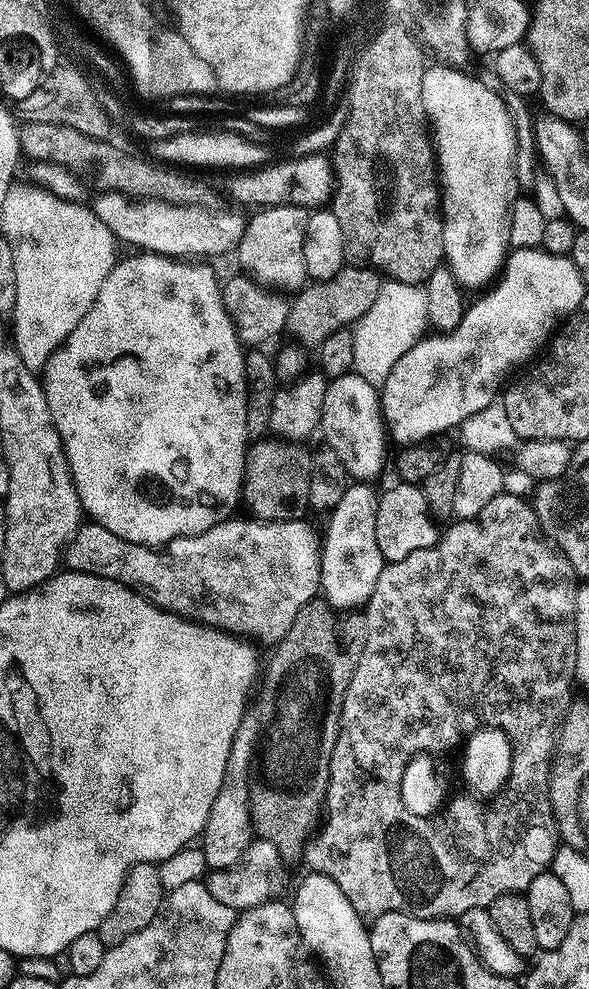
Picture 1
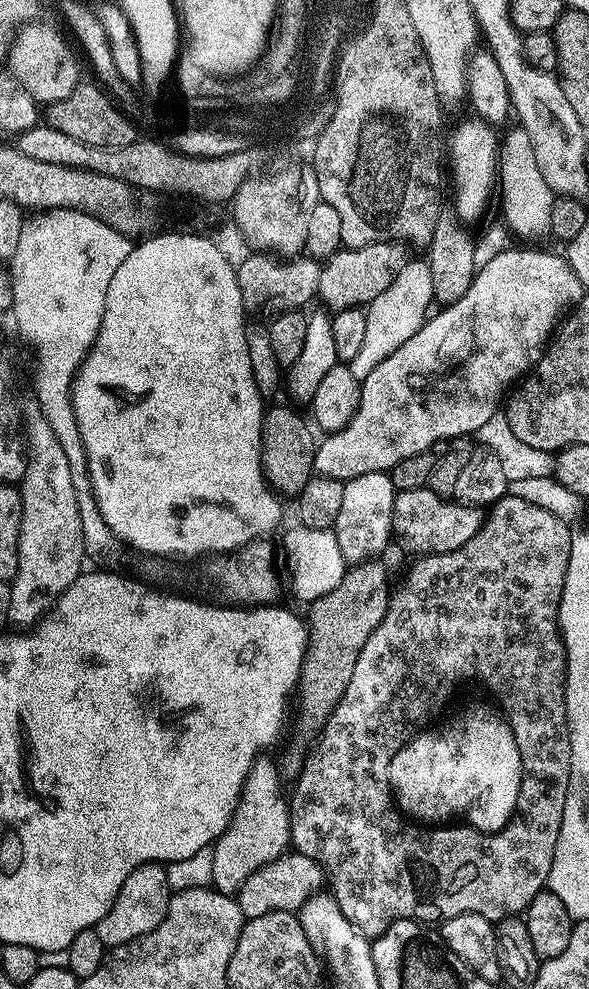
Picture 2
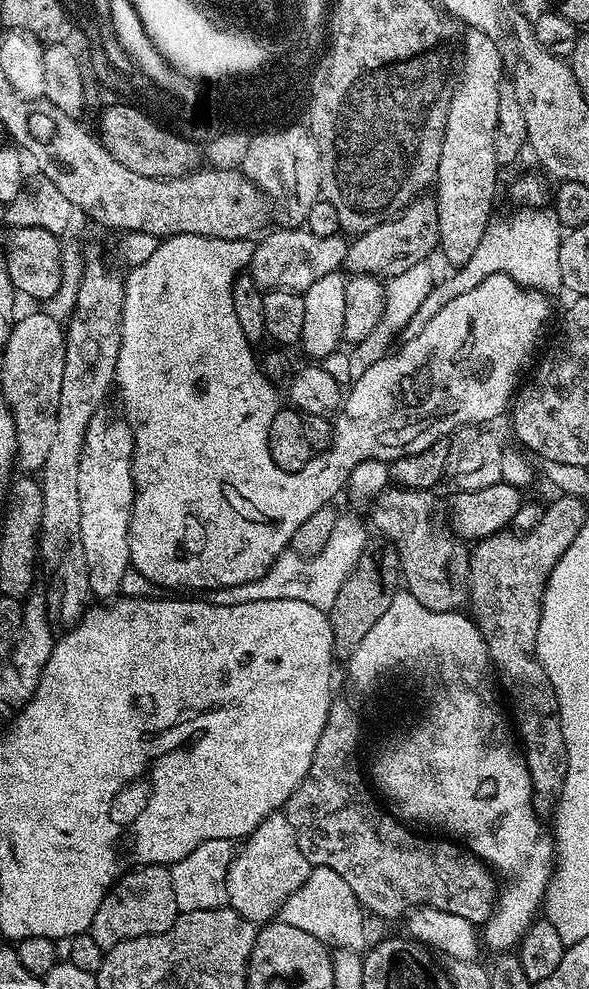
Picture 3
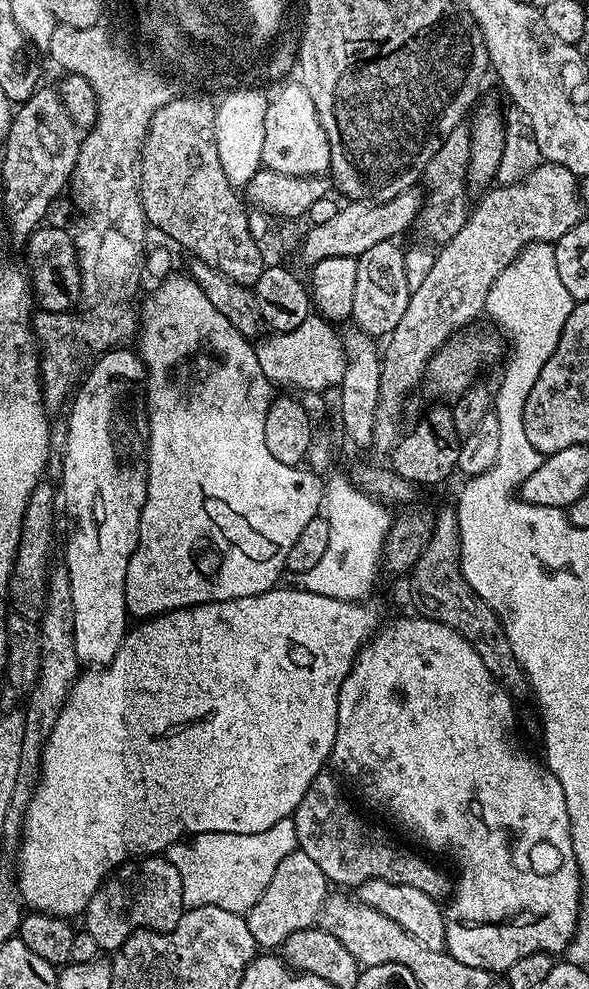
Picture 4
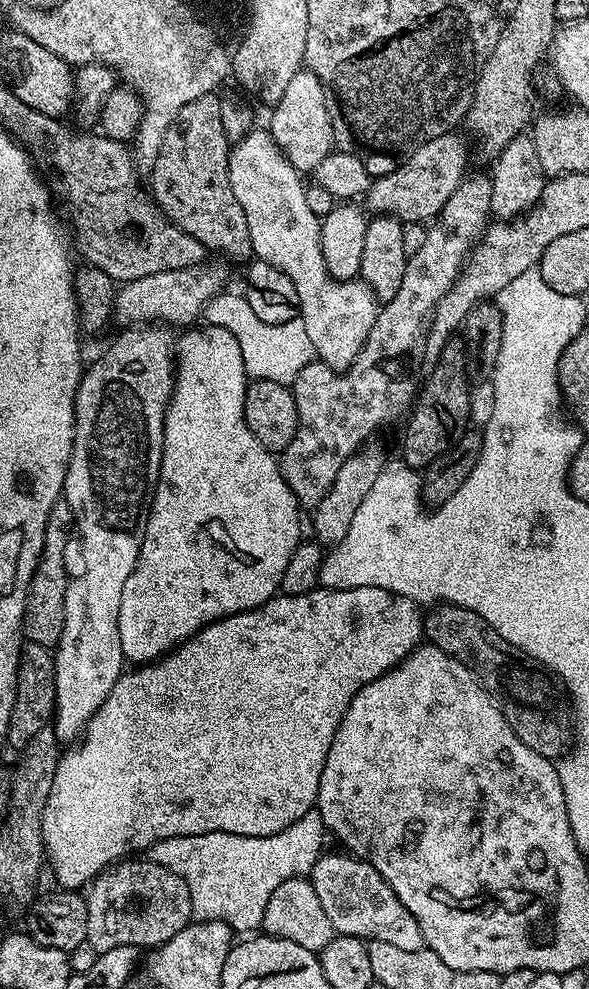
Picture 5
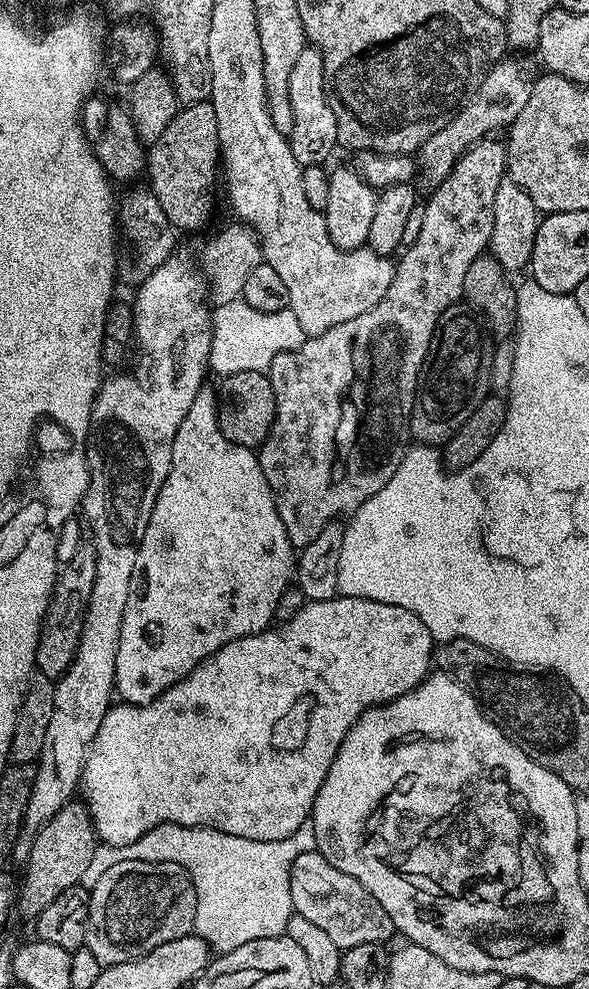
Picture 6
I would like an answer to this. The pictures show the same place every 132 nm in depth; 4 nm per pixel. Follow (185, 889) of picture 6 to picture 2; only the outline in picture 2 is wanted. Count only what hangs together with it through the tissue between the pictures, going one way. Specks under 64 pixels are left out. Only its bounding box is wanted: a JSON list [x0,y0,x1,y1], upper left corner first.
[96,863,173,950]

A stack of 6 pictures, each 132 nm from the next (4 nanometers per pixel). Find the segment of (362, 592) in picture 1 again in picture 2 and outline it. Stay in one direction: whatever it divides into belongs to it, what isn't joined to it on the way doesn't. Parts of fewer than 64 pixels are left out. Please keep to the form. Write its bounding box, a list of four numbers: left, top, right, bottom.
[334,473,396,565]

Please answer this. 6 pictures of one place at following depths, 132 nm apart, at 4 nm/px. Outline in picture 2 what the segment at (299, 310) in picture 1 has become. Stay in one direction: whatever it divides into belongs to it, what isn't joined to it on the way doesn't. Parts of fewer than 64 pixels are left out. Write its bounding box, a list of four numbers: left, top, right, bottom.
[319,240,410,310]

